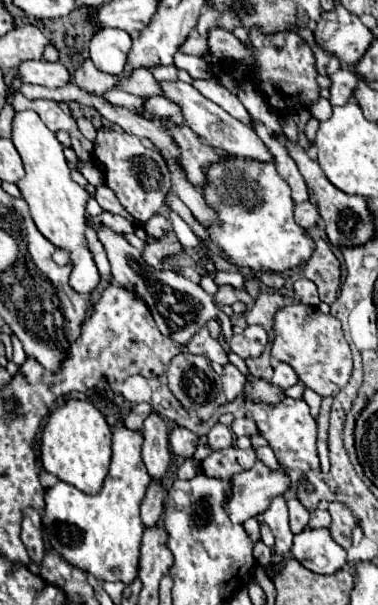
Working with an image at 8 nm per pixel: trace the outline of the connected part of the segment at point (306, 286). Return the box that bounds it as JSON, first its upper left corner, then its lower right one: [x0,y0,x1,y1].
[295,277,319,307]

